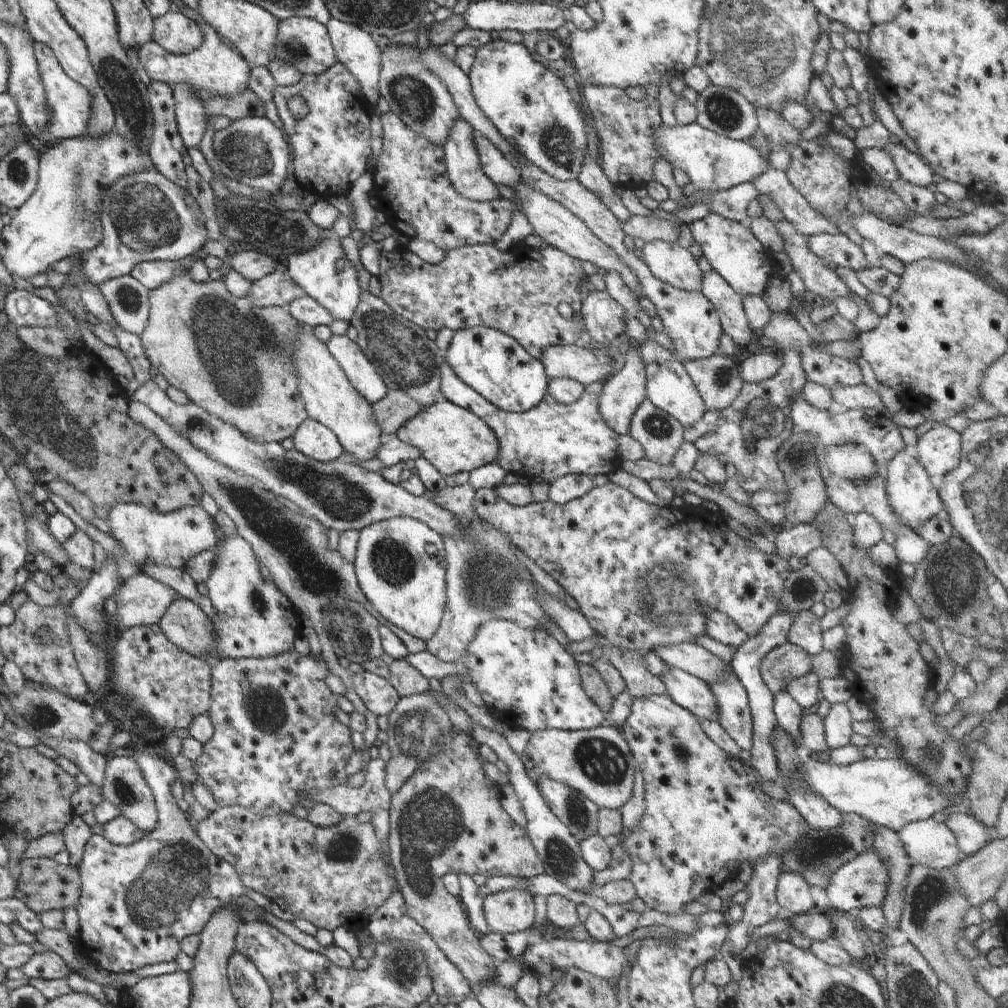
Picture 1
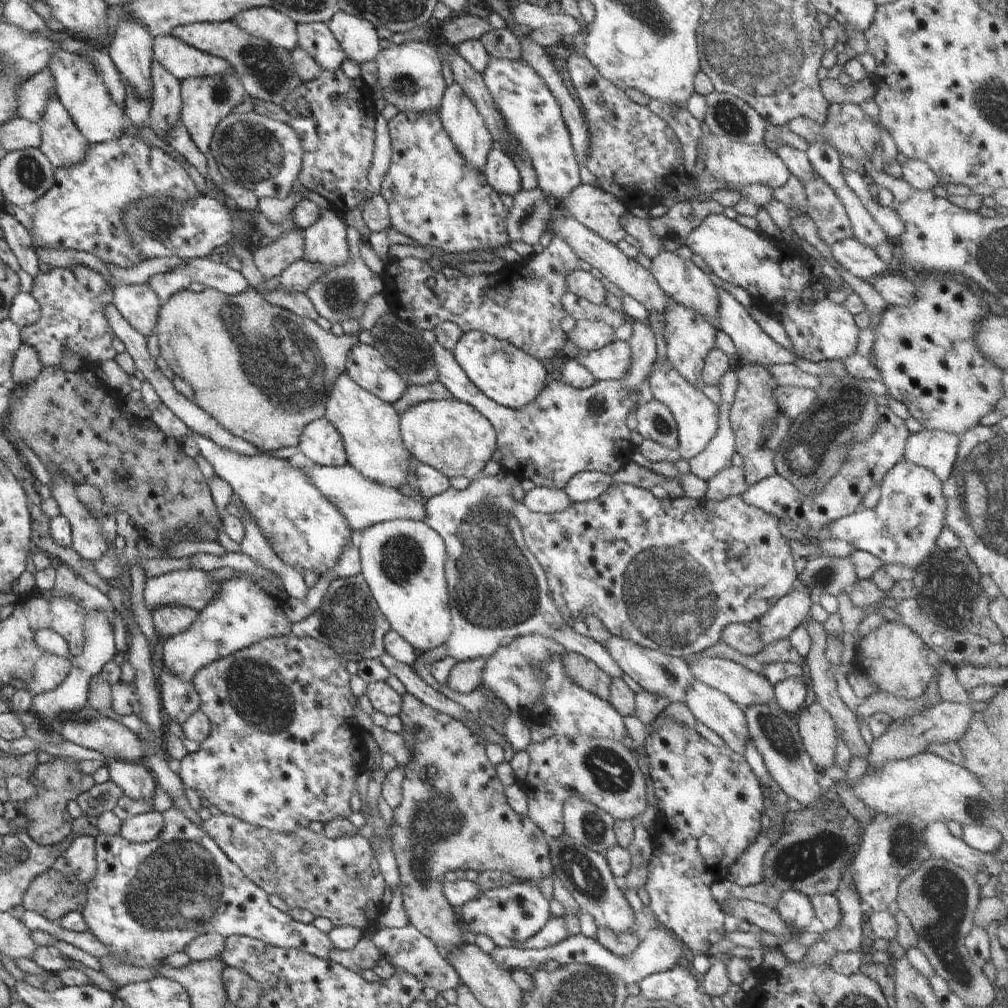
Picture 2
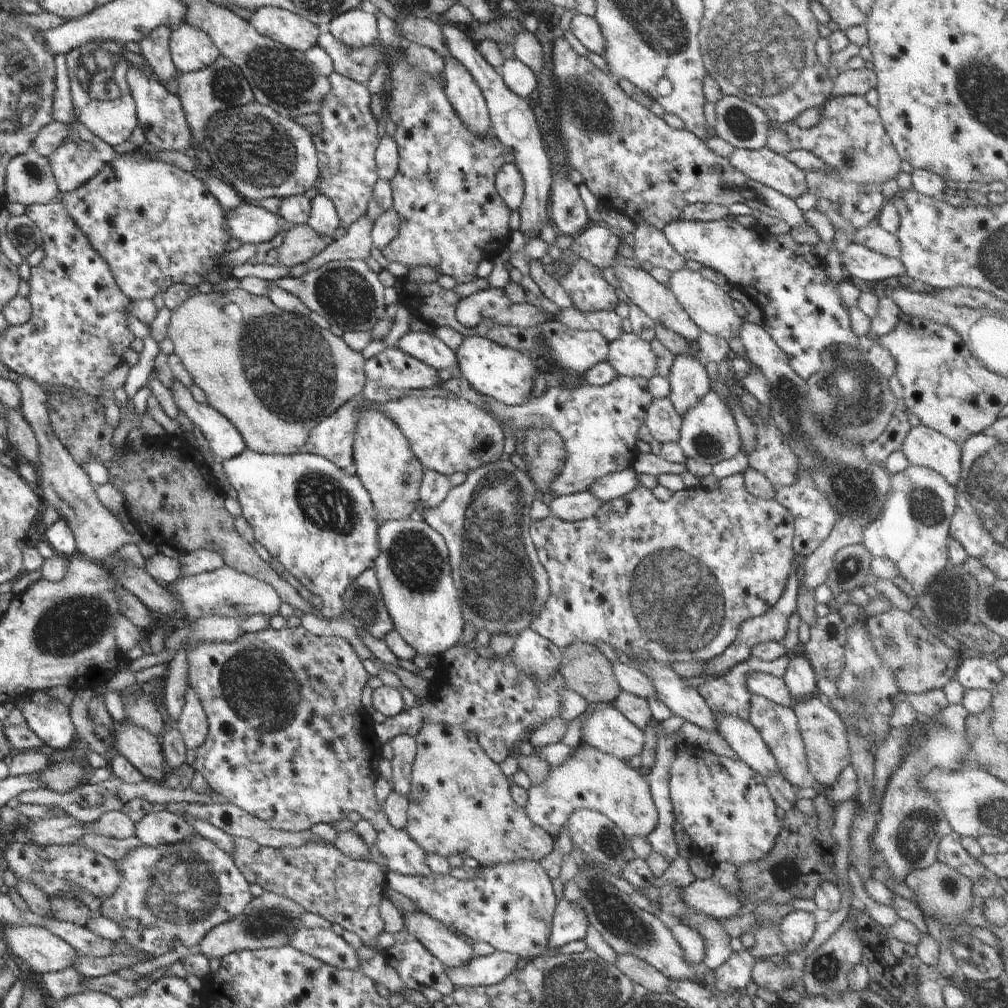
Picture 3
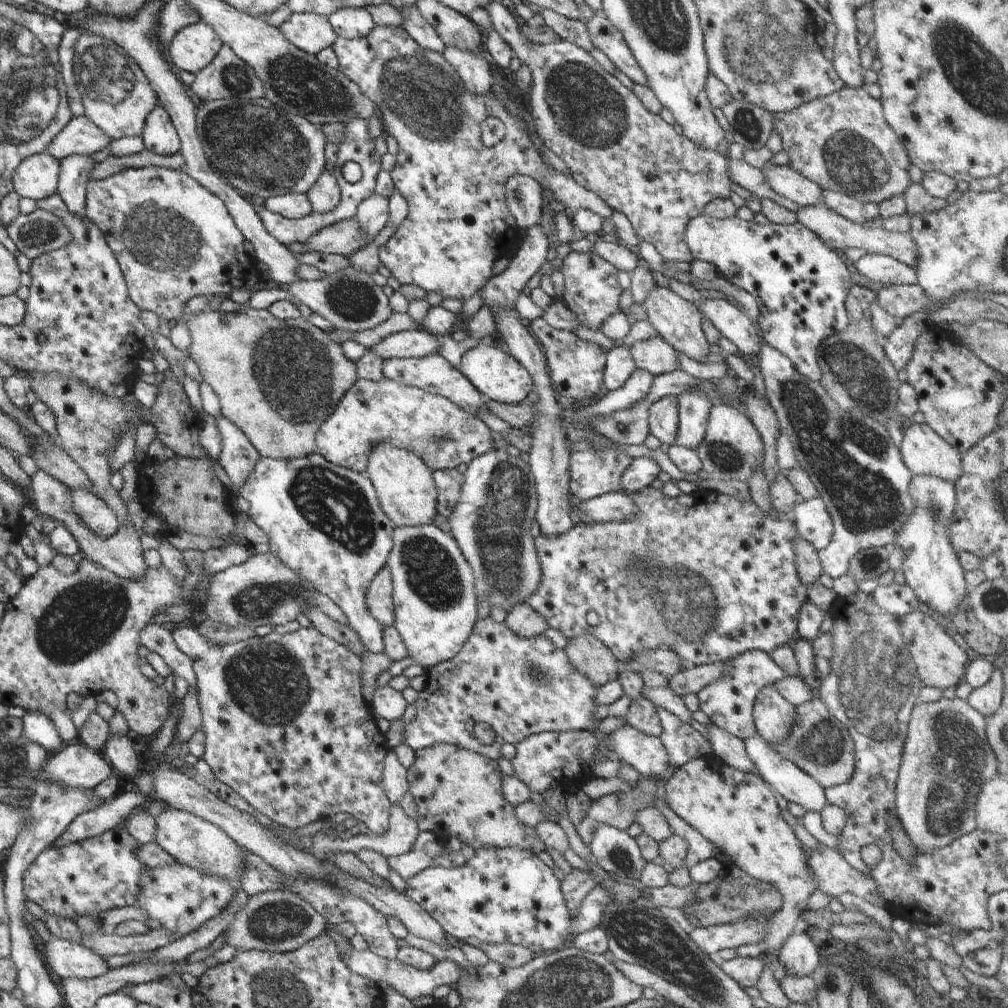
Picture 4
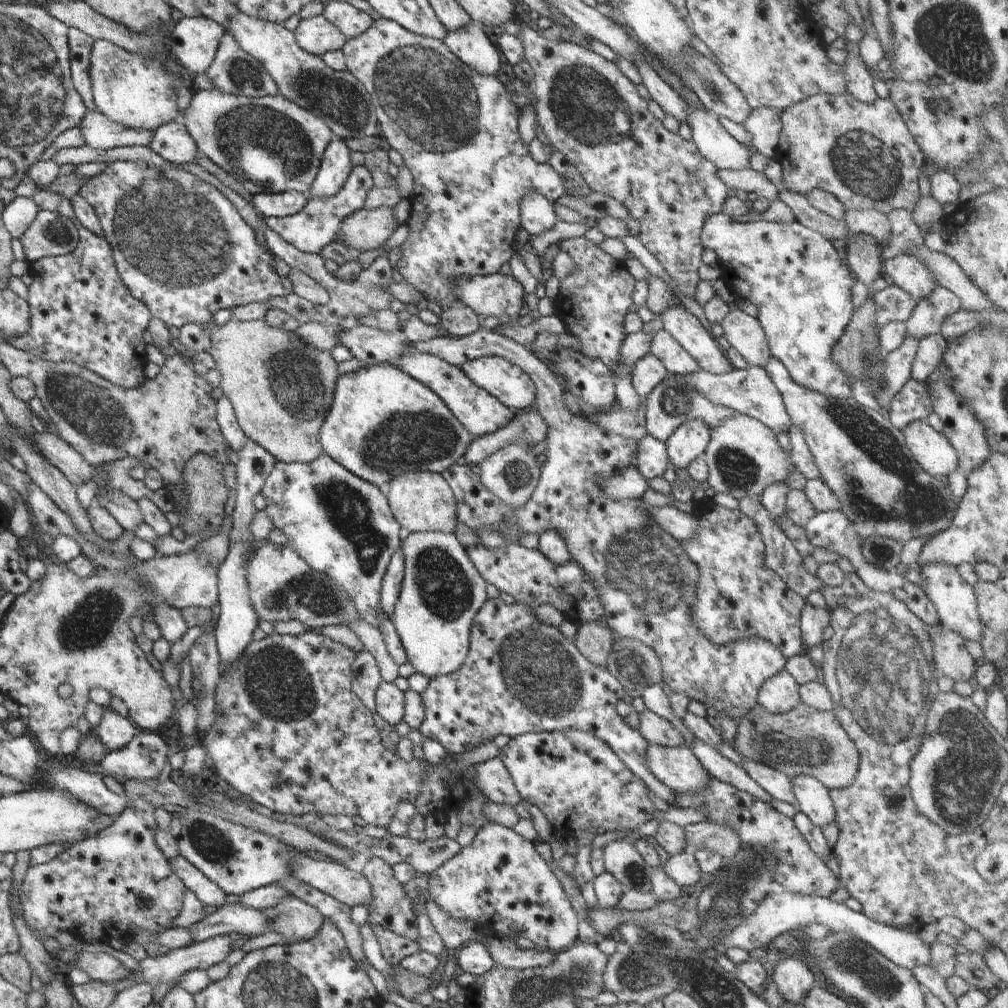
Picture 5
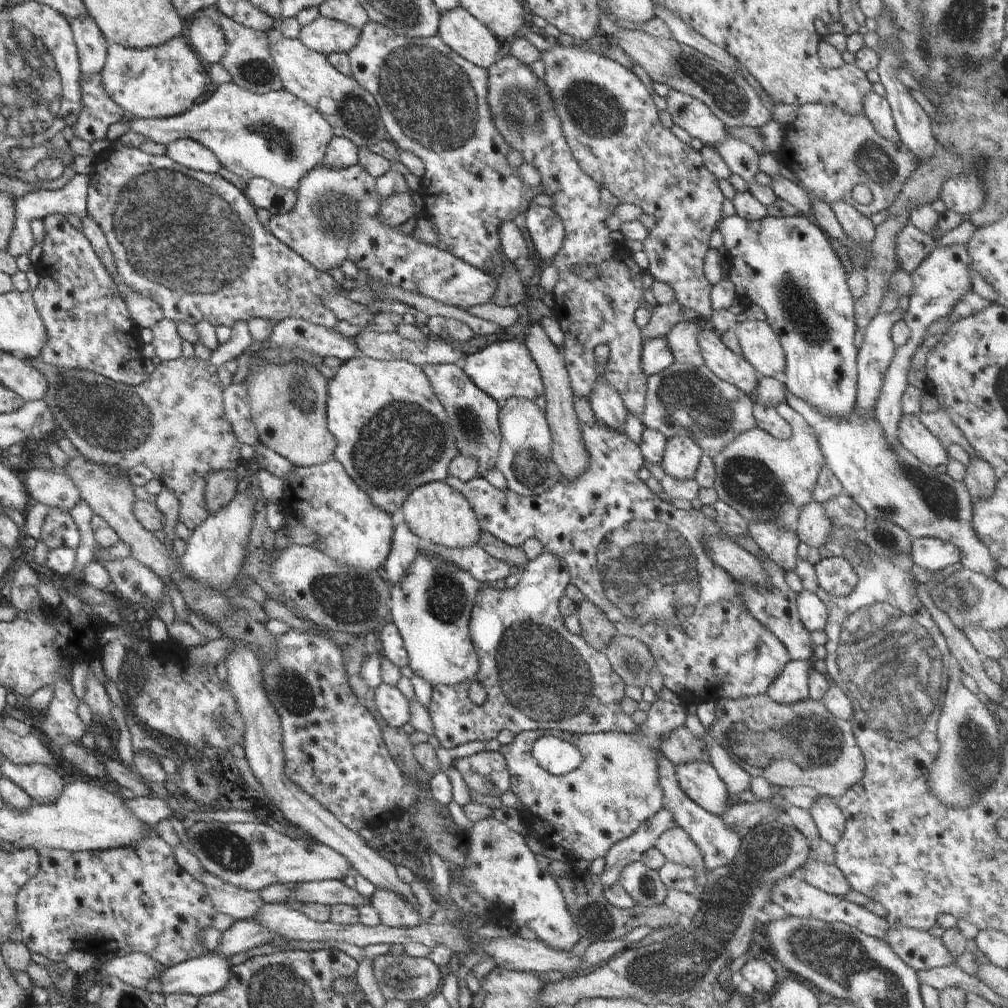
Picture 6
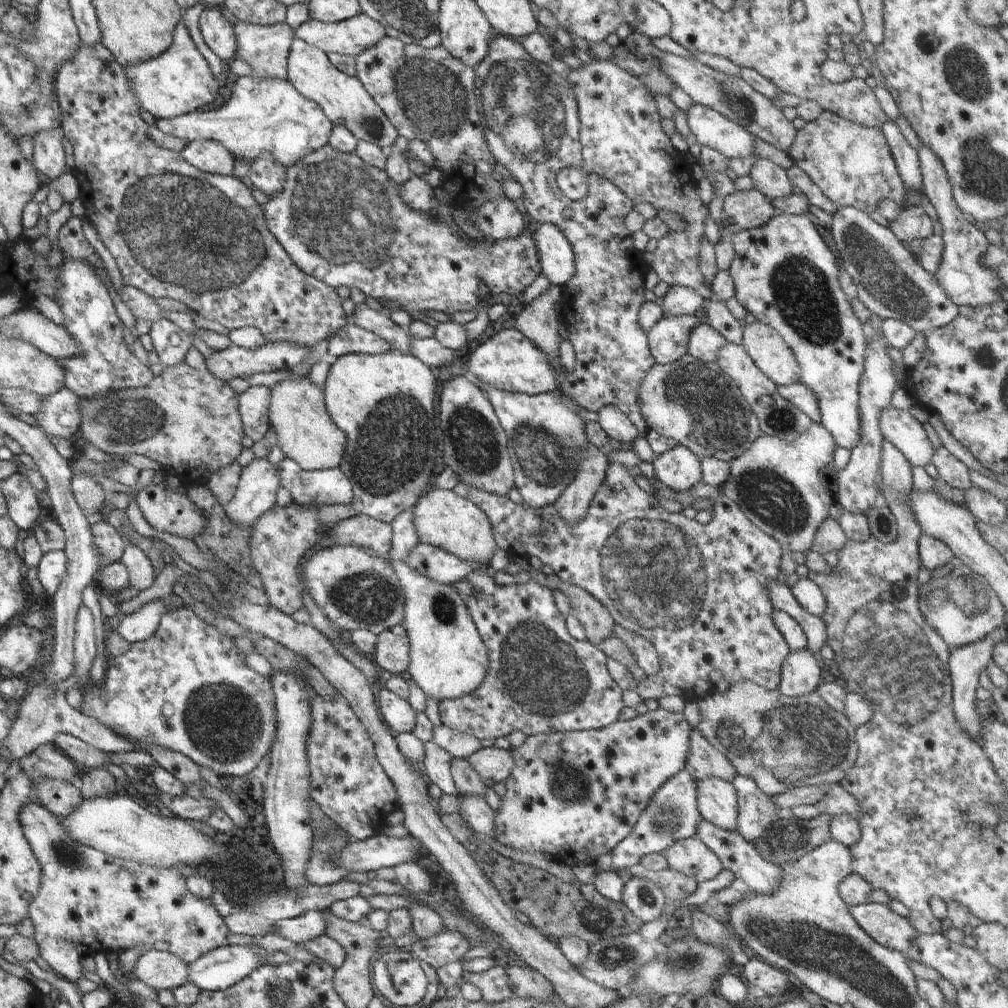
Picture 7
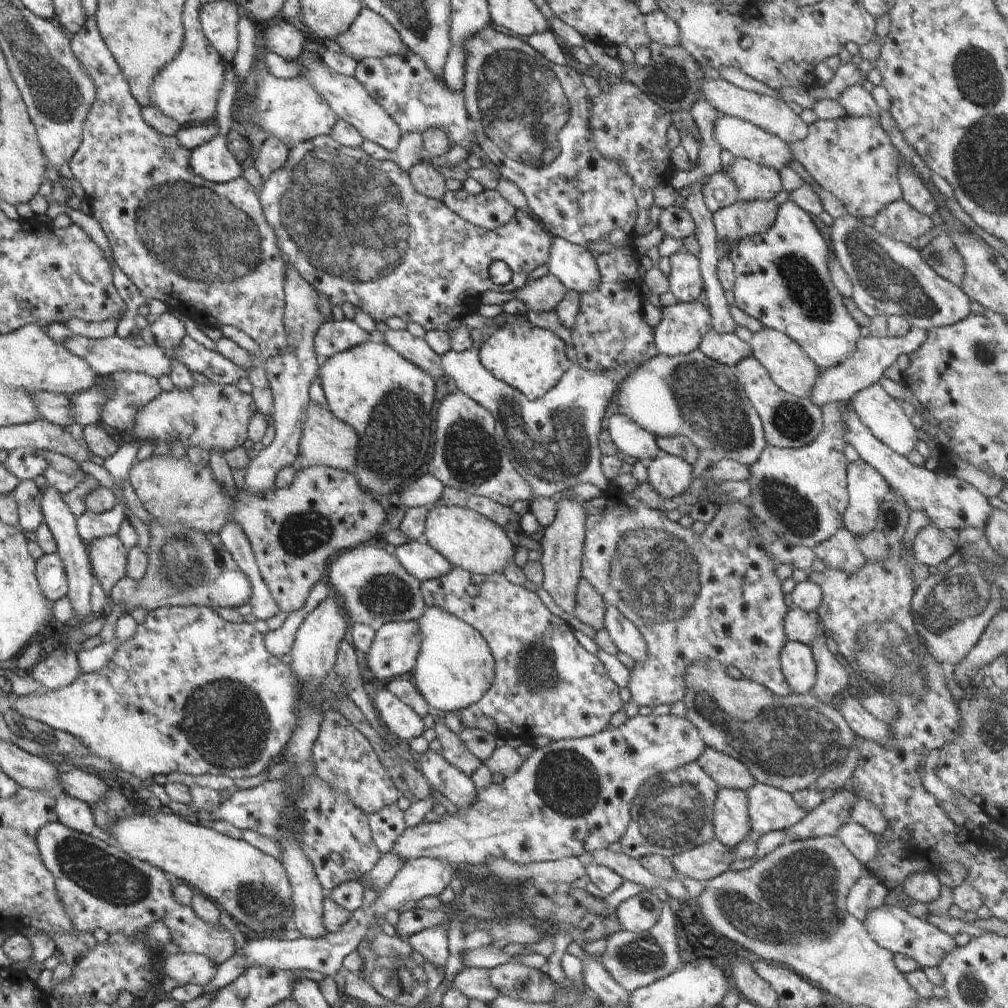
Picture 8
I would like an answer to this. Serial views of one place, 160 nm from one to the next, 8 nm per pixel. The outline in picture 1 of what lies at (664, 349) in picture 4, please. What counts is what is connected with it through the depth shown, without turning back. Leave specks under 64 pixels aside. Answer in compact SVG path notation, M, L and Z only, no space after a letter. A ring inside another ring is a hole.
M493 244L466 245L445 253L444 260L437 265L431 265L421 260L419 256L408 249L398 246L392 251L381 252L379 260L380 272L377 274L381 284L380 298L400 317L422 327L425 331L437 330L442 327L453 331L474 327L490 327L510 335L520 346L534 357L538 357L545 366L546 374L551 379L568 377L584 386L606 382L616 360L608 354L608 345L596 346L596 349L586 349L580 346L580 330L585 329L580 316L580 308L584 295L581 294L581 279L585 276L581 260L544 244L538 250L528 246L512 248L504 253ZM567 302L574 310L572 319L567 320L558 313L557 306Z

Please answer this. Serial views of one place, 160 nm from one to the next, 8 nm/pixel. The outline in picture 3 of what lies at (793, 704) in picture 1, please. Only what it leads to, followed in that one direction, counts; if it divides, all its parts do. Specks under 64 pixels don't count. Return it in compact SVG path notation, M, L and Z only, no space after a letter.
M800 652L790 654L789 665L783 679L792 698L800 701L816 690L818 675L812 663Z

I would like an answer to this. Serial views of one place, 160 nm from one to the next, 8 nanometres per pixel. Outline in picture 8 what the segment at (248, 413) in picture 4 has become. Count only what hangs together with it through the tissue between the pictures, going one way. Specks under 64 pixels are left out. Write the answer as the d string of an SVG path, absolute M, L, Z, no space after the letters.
M309 403L299 444L302 467L322 465L353 474L357 465L358 445L360 445L358 435L349 424L337 419L328 407Z

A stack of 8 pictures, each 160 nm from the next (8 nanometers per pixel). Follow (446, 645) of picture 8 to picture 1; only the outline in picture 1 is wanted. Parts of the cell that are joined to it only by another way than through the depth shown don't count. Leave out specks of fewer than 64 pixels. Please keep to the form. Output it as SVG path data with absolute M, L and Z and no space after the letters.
M412 517L375 522L359 532L353 562L367 601L380 616L414 638L428 642L439 629L447 603L444 539L427 524Z

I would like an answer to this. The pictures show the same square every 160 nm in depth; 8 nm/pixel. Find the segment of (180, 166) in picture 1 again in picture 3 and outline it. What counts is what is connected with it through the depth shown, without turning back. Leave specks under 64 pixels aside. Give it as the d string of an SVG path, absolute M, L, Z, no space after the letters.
M169 26L153 28L140 42L143 57L149 62L160 80L169 82L179 72L172 62L169 49L170 35L173 30Z

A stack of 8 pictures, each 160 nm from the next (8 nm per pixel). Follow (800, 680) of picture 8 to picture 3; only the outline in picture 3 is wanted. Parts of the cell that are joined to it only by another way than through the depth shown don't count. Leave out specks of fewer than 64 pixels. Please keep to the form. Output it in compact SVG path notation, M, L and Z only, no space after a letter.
M753 694L751 697L749 721L754 728L757 728L760 736L773 752L775 761L779 762L778 766L781 768L786 780L788 780L795 789L802 787L819 788L819 784L810 772L808 766L807 752L801 735L799 720L791 707L780 706L770 699Z

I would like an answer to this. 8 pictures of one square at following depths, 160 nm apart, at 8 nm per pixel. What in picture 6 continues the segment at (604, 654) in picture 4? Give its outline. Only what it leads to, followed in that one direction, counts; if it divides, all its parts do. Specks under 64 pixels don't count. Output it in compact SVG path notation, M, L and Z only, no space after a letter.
M588 599L577 604L575 616L581 624L579 634L592 648L604 652L611 638L617 634L616 627L605 612Z

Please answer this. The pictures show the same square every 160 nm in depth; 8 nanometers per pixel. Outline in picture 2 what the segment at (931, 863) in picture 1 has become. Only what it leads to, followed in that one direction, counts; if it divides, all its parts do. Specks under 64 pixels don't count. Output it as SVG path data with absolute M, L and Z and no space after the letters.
M928 823L924 829L924 840L932 857L947 860L967 870L971 875L986 871L990 876L998 876L1005 869L1004 864L999 863L991 853L972 849L962 839L952 836L944 823Z

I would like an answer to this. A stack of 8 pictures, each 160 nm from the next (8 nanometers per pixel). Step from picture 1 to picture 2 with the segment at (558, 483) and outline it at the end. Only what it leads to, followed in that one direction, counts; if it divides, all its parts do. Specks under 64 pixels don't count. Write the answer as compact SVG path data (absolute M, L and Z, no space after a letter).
M582 471L574 475L563 488L574 503L587 503L597 499L612 484L613 475L600 471Z

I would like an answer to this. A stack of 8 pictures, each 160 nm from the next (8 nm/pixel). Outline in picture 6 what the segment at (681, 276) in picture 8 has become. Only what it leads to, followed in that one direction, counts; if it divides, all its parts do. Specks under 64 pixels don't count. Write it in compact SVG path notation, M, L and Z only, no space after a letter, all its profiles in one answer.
M676 299L653 307L650 322L641 329L643 342L646 339L666 337L672 328L683 320L682 309L683 306Z

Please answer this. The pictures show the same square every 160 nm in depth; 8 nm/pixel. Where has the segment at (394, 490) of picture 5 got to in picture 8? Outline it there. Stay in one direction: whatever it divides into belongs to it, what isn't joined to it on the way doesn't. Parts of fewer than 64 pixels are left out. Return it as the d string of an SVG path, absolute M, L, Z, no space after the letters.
M458 504L451 507L431 506L425 520L424 541L437 550L451 565L469 570L474 574L491 575L502 573L506 564L514 560L514 544L510 542L506 533L495 522L474 512L468 507Z

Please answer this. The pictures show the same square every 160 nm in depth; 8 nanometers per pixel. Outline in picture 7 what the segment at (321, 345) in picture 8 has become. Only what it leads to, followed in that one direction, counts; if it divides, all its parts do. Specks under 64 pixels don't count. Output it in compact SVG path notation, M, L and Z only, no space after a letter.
M349 322L329 337L328 358L335 360L350 353L380 354L390 349L389 342L380 335Z

